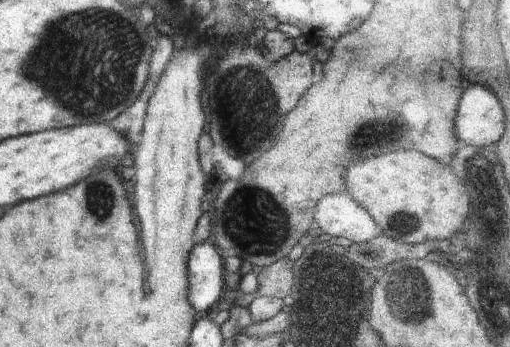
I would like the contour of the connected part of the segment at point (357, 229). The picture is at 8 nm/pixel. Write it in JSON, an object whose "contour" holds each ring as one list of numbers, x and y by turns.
{"contour":[[347,192,326,194,318,200,313,210,313,220,316,234,332,239,342,236,353,243,364,244,380,234,378,224]]}

